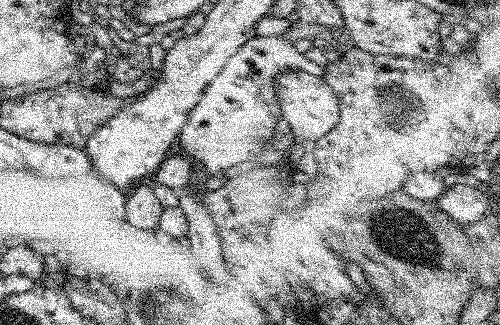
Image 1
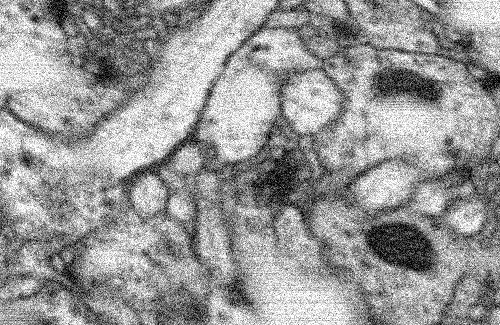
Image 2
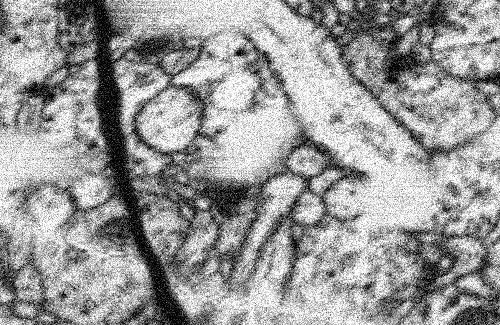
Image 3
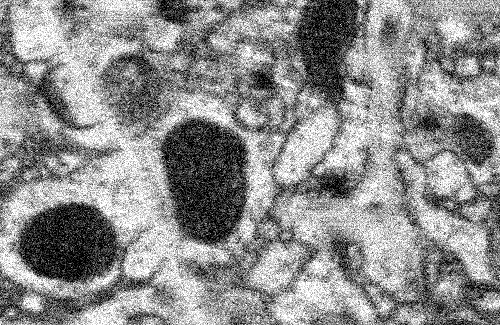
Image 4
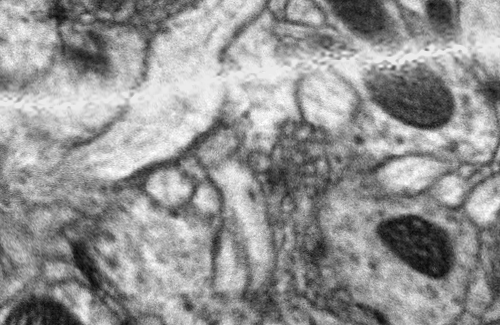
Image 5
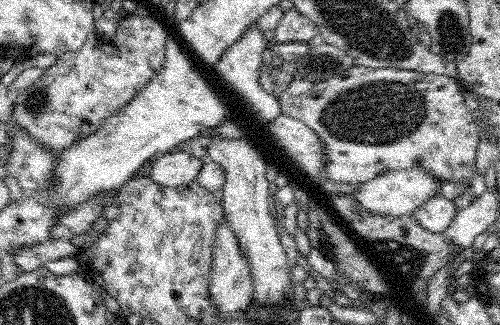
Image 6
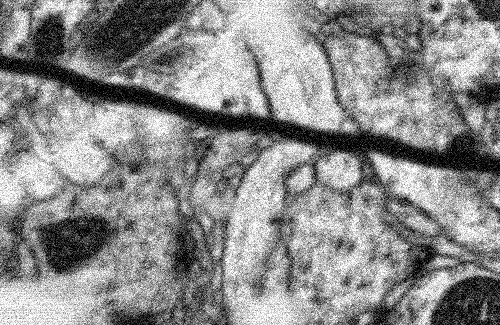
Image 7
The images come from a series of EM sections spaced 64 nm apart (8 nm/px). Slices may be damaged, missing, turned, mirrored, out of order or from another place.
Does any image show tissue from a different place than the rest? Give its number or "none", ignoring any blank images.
4

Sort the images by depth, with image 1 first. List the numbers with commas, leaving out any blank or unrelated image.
1, 2, 3, 5, 6, 7

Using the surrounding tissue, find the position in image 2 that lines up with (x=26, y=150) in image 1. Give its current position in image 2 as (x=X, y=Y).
(x=32, y=137)

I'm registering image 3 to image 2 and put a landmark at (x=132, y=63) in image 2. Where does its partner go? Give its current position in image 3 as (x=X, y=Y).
(x=362, y=63)

